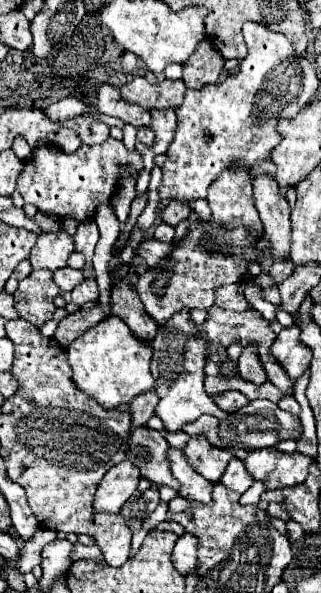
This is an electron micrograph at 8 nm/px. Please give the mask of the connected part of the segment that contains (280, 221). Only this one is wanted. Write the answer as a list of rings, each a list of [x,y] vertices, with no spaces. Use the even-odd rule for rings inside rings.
[[[273,177],[253,181],[253,199],[261,215],[273,259],[287,259],[291,249],[291,209]]]

